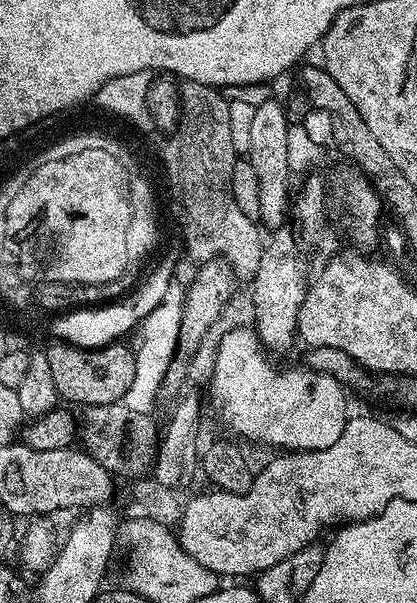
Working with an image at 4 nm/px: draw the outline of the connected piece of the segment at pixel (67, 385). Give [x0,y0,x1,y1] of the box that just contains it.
[45,340,136,407]

